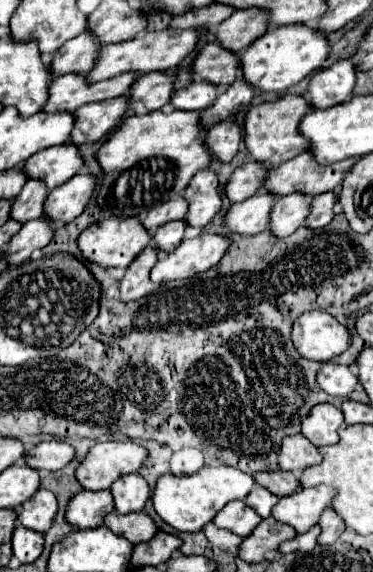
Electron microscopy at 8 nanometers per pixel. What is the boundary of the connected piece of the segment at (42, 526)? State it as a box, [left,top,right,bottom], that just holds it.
[18,488,58,532]

